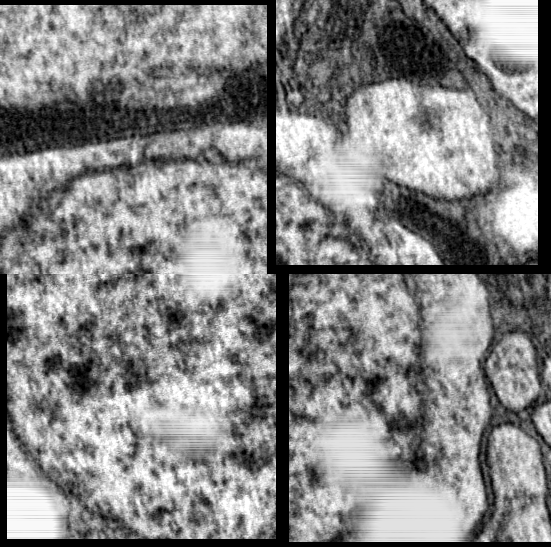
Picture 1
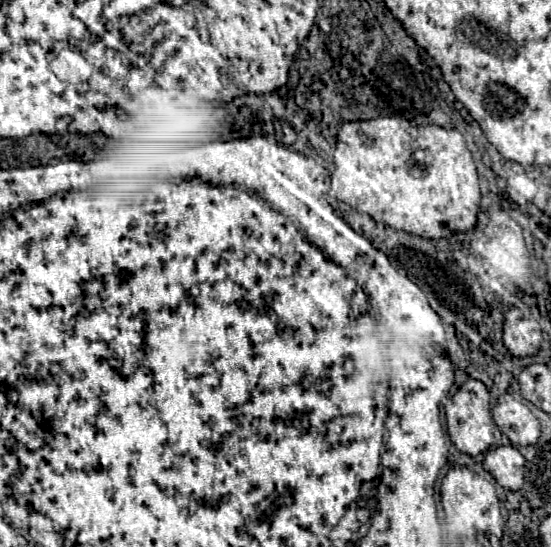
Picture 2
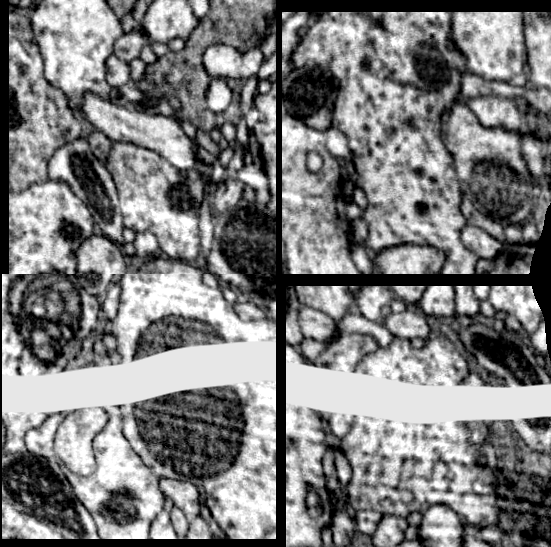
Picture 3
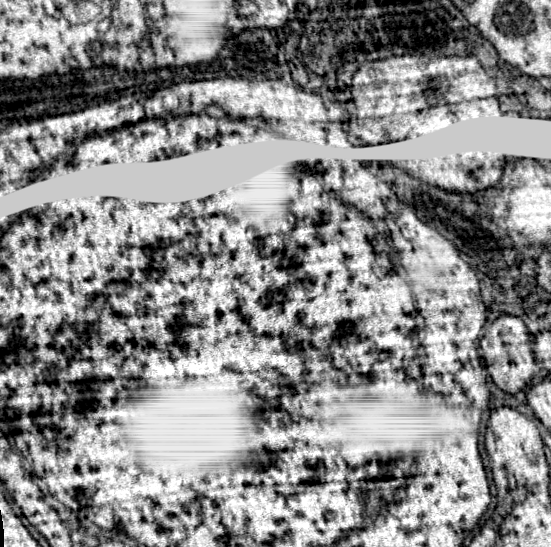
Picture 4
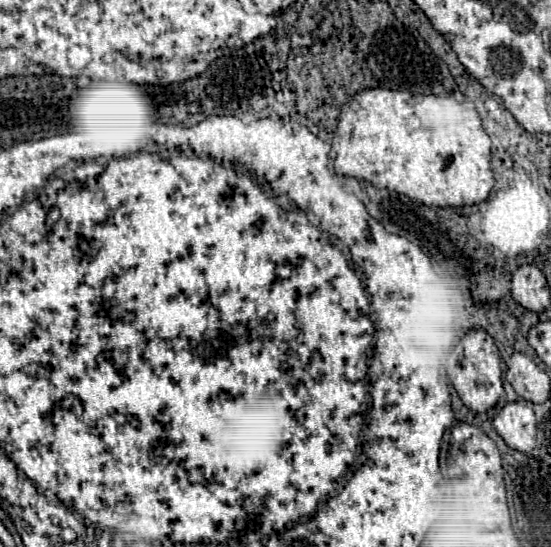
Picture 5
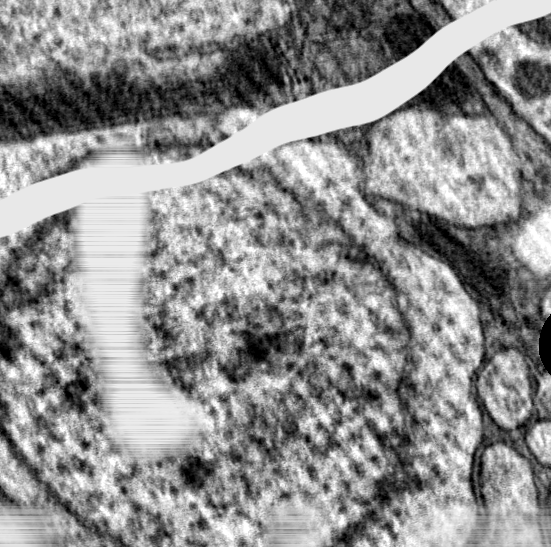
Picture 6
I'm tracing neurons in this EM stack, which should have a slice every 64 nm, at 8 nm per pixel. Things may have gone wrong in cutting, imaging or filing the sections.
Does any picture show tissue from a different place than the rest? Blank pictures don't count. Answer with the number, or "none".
3

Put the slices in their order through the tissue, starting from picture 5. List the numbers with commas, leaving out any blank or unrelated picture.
5, 6, 1, 4, 2

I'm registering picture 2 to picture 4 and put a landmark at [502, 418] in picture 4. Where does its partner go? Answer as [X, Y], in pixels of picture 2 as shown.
[459, 474]

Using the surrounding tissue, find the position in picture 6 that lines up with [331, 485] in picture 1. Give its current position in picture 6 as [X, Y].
[324, 506]

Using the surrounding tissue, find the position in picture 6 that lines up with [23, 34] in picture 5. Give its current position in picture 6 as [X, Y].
[43, 34]

